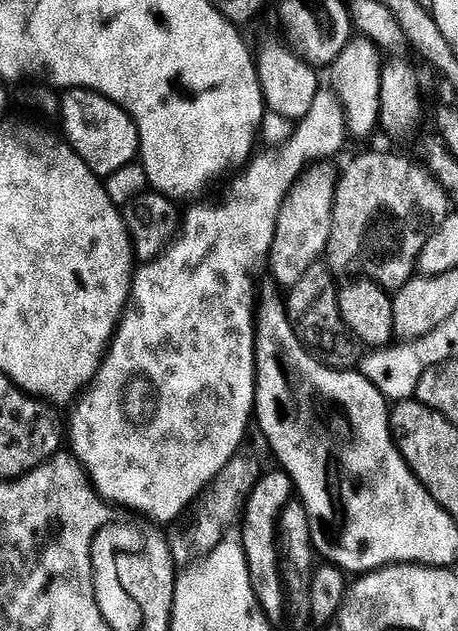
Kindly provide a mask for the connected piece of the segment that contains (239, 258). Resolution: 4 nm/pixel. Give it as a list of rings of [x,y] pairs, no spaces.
[[[321,86],[308,116],[295,125],[292,135],[283,141],[279,149],[281,152],[276,157],[257,155],[239,173],[241,176],[232,188],[232,197],[225,204],[218,204],[215,207],[202,204],[198,208],[190,209],[188,213],[185,211],[182,216],[182,227],[171,246],[157,260],[137,267],[136,275],[132,277],[132,298],[124,310],[124,318],[116,330],[116,337],[109,345],[104,365],[101,366],[91,387],[75,401],[71,409],[72,421],[69,424],[67,421],[66,424],[66,440],[67,443],[68,440],[72,443],[71,455],[75,456],[88,472],[96,493],[109,504],[119,506],[121,509],[129,508],[132,512],[141,512],[142,515],[149,516],[152,522],[164,526],[162,524],[178,519],[184,511],[185,515],[193,507],[194,502],[200,499],[200,493],[208,487],[208,483],[243,449],[240,447],[244,444],[248,423],[250,425],[253,423],[256,411],[256,314],[252,275],[255,274],[256,267],[259,264],[261,267],[261,264],[268,259],[268,251],[272,249],[274,242],[280,207],[284,205],[289,190],[299,179],[301,172],[309,164],[324,162],[332,158],[328,156],[338,155],[343,150],[344,143],[349,143],[349,140],[348,122],[342,102],[331,87]]]

